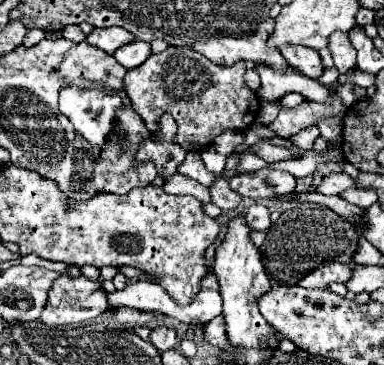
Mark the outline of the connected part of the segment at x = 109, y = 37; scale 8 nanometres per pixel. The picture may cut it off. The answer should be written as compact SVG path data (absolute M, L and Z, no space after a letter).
M112 26L112 28L96 28L88 38L86 42L104 50L106 54L114 54L120 46L124 44L130 44L134 42L136 38L128 32L128 30L122 30L118 26Z

